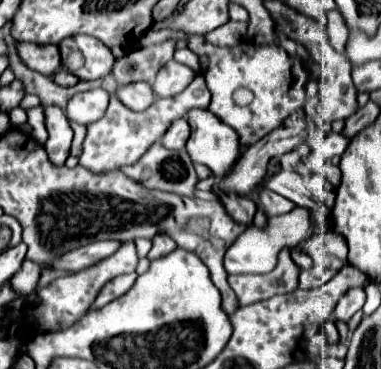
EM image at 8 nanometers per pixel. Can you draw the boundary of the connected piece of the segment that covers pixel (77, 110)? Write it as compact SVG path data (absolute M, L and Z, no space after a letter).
M98 87L84 93L76 93L66 107L66 117L80 125L90 125L98 121L108 107L108 93Z

